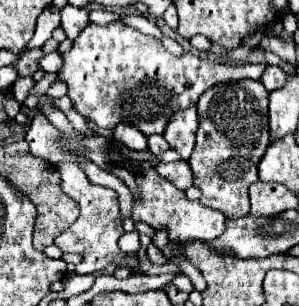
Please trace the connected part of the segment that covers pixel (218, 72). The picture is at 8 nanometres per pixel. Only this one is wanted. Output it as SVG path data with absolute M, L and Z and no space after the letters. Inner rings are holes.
M121 21L109 25L89 23L73 47L63 55L59 77L67 83L69 99L79 115L97 127L115 129L119 123L137 127L145 137L163 133L175 111L187 109L217 83L261 79L265 65L221 65L207 57L171 55L159 39L143 35Z

